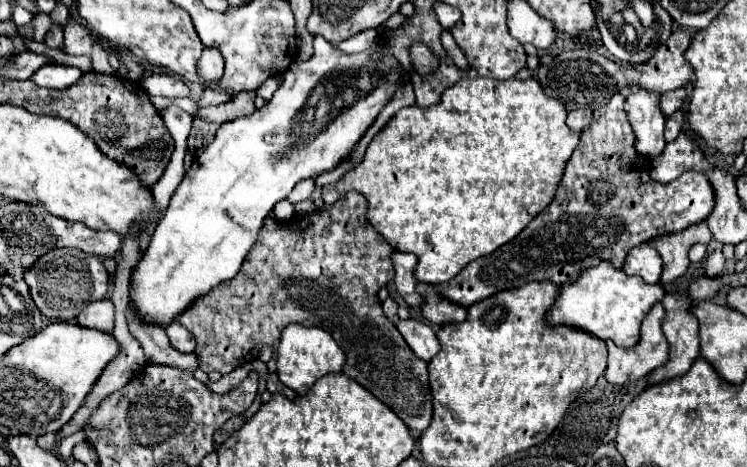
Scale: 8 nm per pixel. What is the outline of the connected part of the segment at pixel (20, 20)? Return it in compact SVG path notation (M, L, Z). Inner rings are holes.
M16 6L14 12L12 12L12 20L14 20L16 26L24 26L24 24L28 24L32 18L34 18L34 14L28 12L28 10L24 10L22 6Z

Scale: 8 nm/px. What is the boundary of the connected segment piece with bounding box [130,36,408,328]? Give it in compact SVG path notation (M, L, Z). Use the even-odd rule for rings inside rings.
M316 36L314 50L310 60L294 60L290 64L284 82L274 92L270 104L266 102L266 106L254 114L222 124L214 142L184 174L184 180L170 198L170 206L156 224L148 248L132 272L130 302L142 322L166 328L178 314L188 310L192 302L202 298L202 294L208 294L220 282L234 278L246 254L256 244L264 218L272 212L274 204L284 200L300 180L334 170L390 102L396 92L394 86L400 84L398 76L408 80L396 58L380 42L360 54L348 56L332 48L322 36Z

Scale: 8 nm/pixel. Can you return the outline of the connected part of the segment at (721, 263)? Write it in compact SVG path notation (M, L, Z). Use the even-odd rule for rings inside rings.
M720 248L712 250L704 262L702 262L702 272L706 278L718 278L724 274L724 268L726 268L726 260L724 260L724 254Z

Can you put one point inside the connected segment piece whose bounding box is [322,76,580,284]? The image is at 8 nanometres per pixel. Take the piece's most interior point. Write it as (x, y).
(451, 183)

